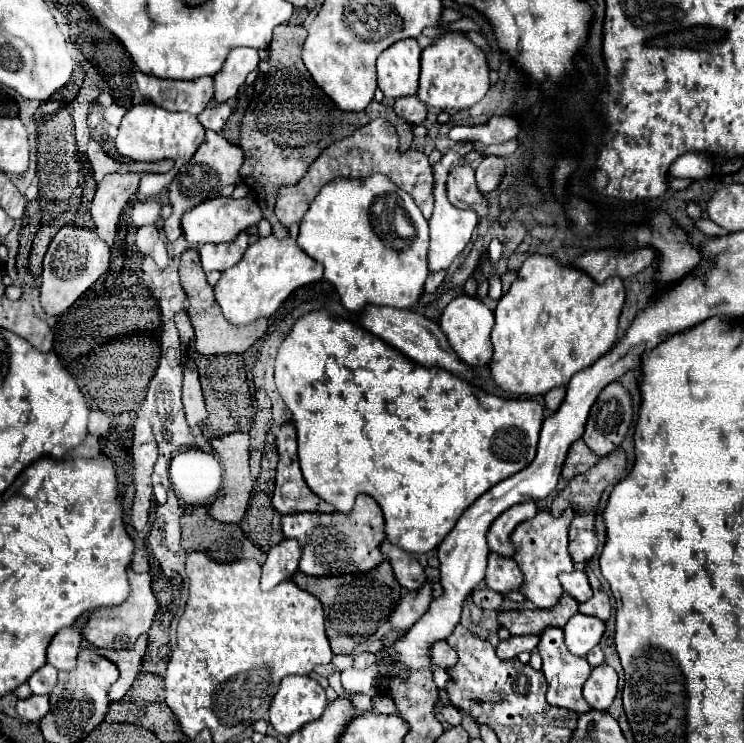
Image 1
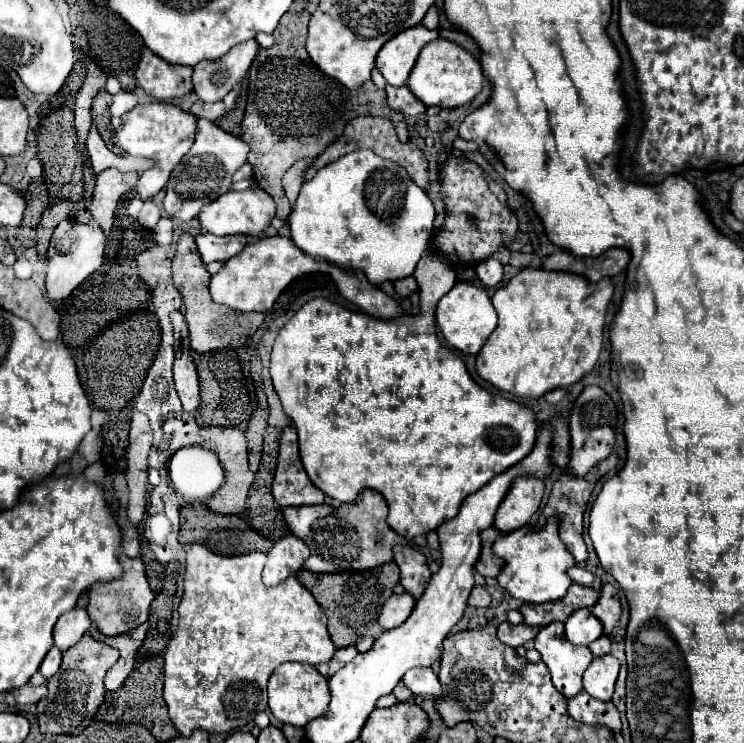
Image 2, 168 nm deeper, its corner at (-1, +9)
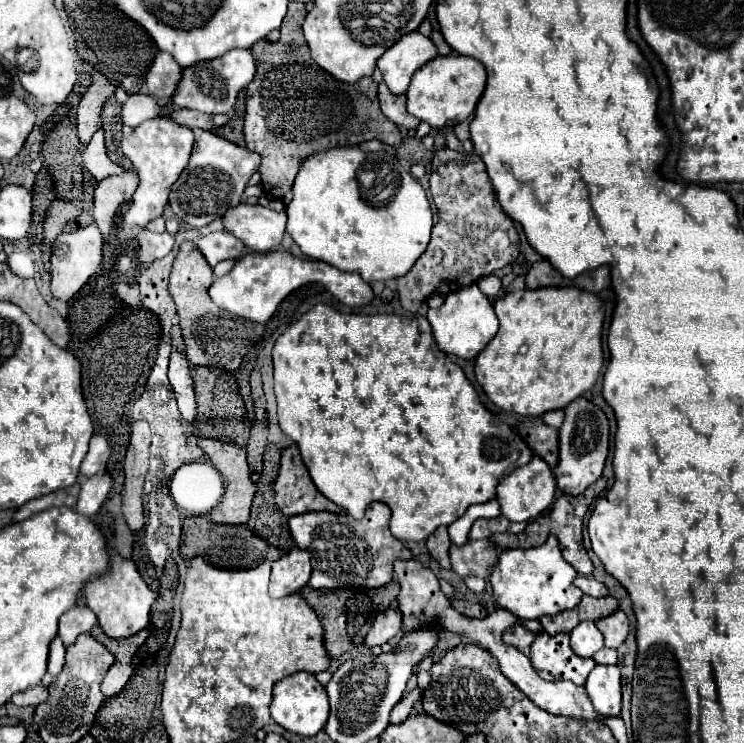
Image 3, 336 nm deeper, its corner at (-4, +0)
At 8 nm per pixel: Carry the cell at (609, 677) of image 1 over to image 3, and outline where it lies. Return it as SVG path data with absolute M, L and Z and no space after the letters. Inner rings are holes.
M596 666L584 684L594 708L602 716L620 716L622 684L618 666Z

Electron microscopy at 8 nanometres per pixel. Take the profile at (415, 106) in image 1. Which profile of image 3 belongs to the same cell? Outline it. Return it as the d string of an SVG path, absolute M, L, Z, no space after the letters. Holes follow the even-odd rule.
M380 82L378 100L380 100L382 114L388 120L392 120L394 124L404 126L404 128L416 128L420 124L420 120L414 118L414 116L410 116L408 110L406 110L406 96L404 94L400 94L400 96L392 94L384 82Z

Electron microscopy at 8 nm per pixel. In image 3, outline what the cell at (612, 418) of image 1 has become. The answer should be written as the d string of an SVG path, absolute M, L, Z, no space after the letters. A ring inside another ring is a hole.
M576 398L566 410L566 418L562 422L562 428L558 428L560 434L560 456L558 456L558 466L554 468L554 476L558 482L558 488L570 496L582 494L590 484L594 484L604 470L604 462L608 456L608 440L610 440L610 430L608 430L608 420L604 412L588 402L586 398Z

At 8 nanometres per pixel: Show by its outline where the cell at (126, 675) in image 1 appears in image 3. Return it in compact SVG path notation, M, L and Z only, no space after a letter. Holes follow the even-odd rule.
M94 626L94 630L90 632L98 642L102 642L114 656L116 656L116 662L132 662L132 656L136 654L136 650L144 644L144 640L148 638L148 630L142 630L130 638L122 638L122 640L114 640L114 638L108 638L100 626Z

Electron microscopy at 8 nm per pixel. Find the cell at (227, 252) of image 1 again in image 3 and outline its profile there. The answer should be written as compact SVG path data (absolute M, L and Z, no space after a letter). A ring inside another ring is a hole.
M226 230L210 232L196 240L196 246L204 254L210 266L216 266L222 260L238 260L244 254L244 244L234 234Z

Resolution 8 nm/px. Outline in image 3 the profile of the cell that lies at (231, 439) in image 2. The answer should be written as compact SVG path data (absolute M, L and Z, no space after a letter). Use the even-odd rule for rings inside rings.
M198 440L198 446L204 450L204 456L212 462L212 466L222 474L224 490L226 490L222 500L218 502L218 506L214 506L214 510L210 510L210 514L208 514L210 520L216 524L246 524L250 506L252 506L252 498L256 492L256 484L250 480L250 472L248 472L246 450L236 444L226 444L220 440Z

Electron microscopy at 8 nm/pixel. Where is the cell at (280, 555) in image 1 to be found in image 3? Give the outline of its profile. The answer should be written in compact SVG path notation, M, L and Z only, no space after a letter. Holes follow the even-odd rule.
M292 548L286 556L272 562L270 576L270 596L284 598L298 592L310 580L310 554L300 548Z

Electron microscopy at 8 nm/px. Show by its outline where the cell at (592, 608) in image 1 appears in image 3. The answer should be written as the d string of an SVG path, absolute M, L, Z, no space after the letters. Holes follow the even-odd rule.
M616 610L612 616L598 620L596 626L604 636L606 648L618 648L628 636L628 618L622 610Z

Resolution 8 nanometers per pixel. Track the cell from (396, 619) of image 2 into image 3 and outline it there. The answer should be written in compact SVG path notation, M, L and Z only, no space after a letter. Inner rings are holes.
M386 608L374 618L372 628L368 630L368 634L364 638L364 646L366 648L382 646L382 644L390 642L392 638L396 638L400 634L400 630L402 630L402 614L394 608Z

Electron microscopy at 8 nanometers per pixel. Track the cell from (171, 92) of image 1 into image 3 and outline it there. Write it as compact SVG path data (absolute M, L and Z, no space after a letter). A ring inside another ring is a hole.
M158 52L156 60L153 60L150 66L148 78L146 78L150 94L156 98L170 100L180 82L180 76L182 76L182 68L178 66L178 62L170 54Z

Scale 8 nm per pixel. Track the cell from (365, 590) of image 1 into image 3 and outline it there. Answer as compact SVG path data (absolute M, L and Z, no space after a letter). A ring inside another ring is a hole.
M390 582L384 588L378 590L338 590L338 592L324 592L324 590L312 590L304 586L300 590L300 596L314 608L318 614L322 626L324 626L324 648L330 658L338 658L340 654L352 650L354 646L360 646L366 632L370 630L374 618L378 612L390 606L390 602L398 596L398 582Z

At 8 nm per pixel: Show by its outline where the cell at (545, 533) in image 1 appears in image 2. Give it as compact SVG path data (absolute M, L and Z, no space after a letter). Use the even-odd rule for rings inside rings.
M553 517L547 519L547 523L541 529L525 525L517 531L511 531L499 537L493 545L493 551L505 561L505 567L497 577L497 581L515 599L521 599L527 603L557 601L567 593L569 585L573 583L565 571L571 565L575 565L575 559L559 539L559 521L555 521Z

